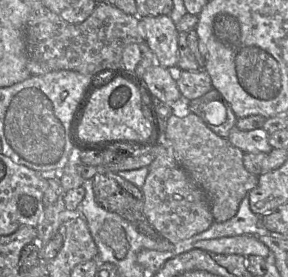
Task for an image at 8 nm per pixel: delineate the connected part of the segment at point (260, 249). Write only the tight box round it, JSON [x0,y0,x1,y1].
[193,235,269,258]

